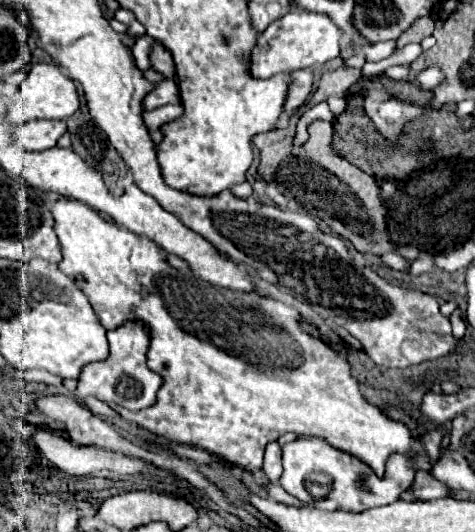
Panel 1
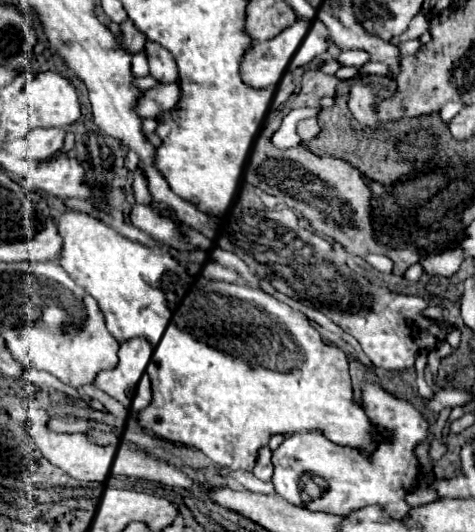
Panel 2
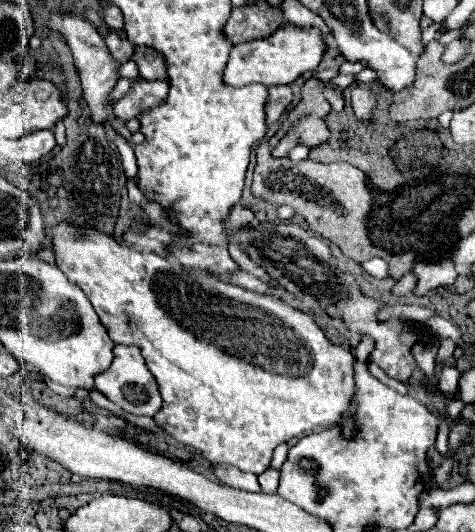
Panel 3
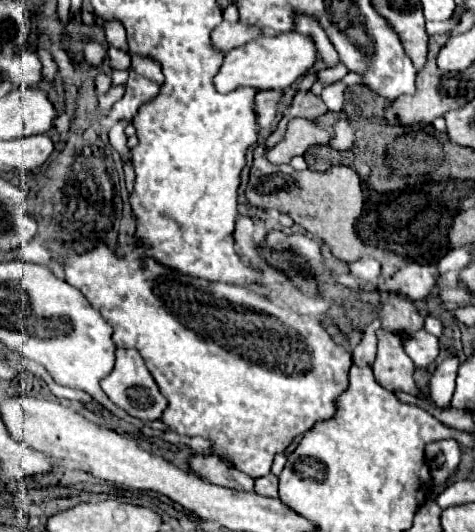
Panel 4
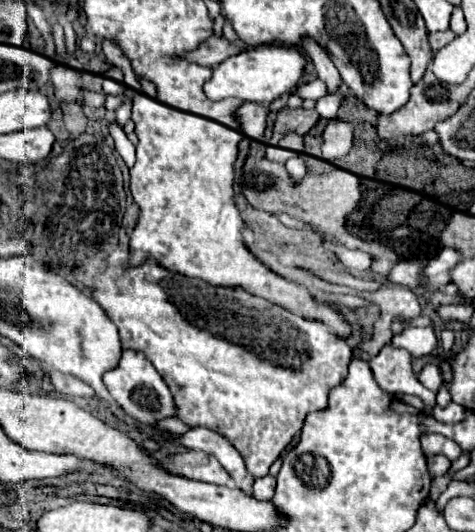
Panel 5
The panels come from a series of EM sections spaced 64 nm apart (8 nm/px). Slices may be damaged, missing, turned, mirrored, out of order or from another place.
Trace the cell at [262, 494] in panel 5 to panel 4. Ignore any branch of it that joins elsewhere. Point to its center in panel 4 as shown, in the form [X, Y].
[269, 486]

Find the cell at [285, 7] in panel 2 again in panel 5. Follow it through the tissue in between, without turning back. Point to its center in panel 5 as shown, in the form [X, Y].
[216, 49]

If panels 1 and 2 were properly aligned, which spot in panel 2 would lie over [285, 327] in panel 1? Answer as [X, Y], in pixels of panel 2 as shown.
[279, 325]

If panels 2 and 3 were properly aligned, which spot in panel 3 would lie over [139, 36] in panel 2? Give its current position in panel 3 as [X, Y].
[135, 34]

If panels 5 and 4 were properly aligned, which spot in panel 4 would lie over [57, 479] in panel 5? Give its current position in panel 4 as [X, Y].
[57, 481]

